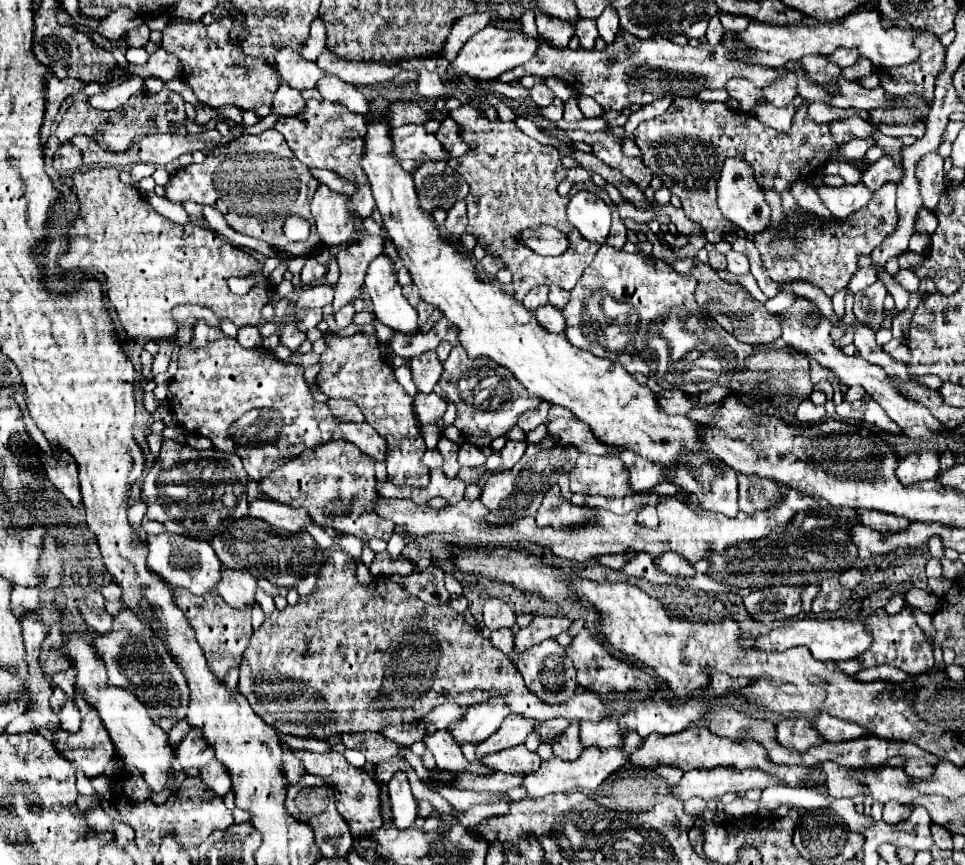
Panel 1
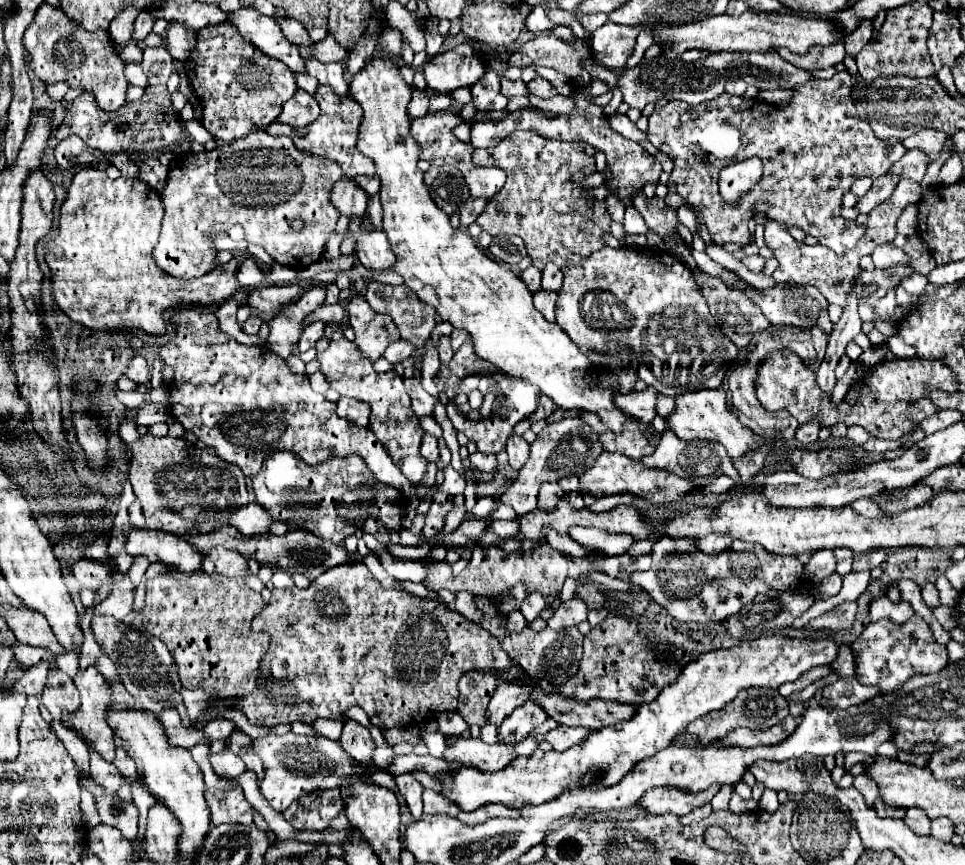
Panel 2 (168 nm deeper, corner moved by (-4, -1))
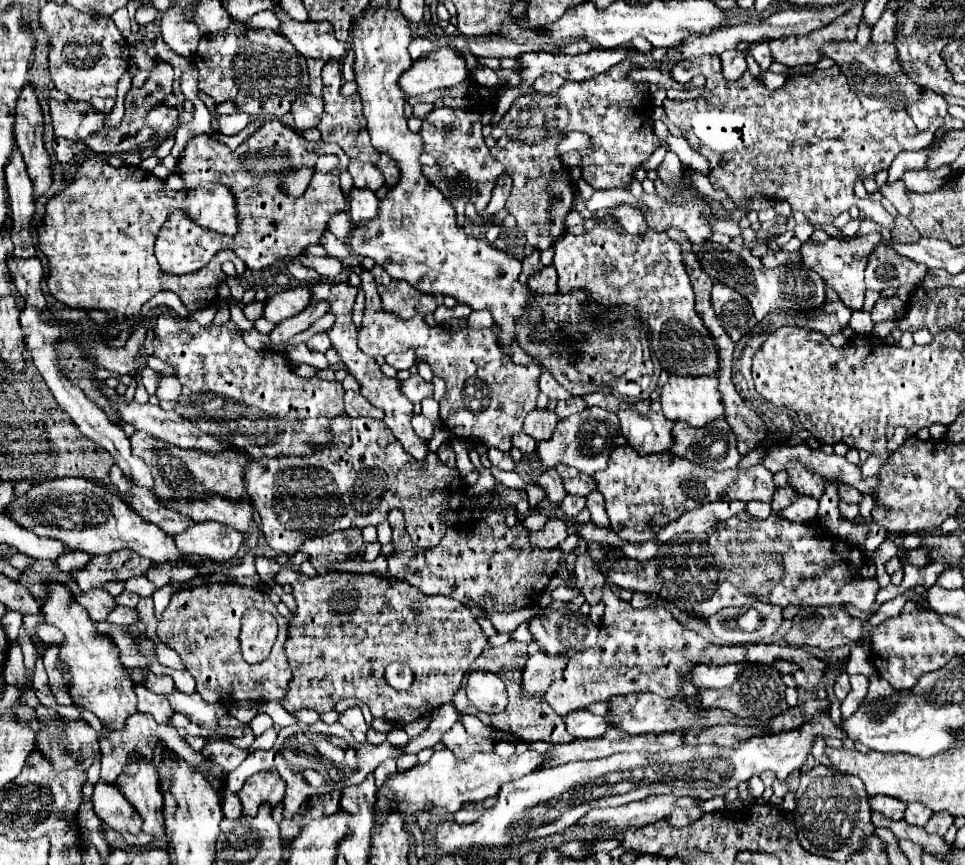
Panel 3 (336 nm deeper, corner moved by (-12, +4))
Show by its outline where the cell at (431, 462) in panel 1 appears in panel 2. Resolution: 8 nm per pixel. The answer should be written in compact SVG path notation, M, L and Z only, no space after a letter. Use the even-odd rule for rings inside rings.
M423 432L423 438L421 438L421 454L429 460L429 462L437 462L439 458L439 448L437 448L437 438Z

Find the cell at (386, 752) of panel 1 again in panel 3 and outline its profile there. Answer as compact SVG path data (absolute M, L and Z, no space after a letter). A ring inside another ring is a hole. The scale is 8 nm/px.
M359 707L347 709L347 711L339 717L339 723L341 723L343 727L347 727L347 729L353 733L353 737L355 737L357 741L367 743L367 729L369 729L369 725L365 723L363 713L361 713Z

